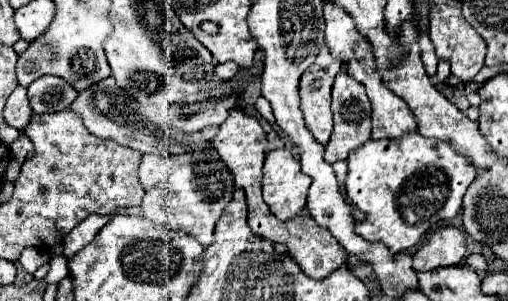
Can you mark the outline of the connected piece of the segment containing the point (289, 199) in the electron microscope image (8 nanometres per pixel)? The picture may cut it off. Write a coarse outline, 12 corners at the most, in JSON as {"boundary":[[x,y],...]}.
{"boundary":[[288,150],[266,154],[262,192],[278,220],[304,210],[310,176]]}

